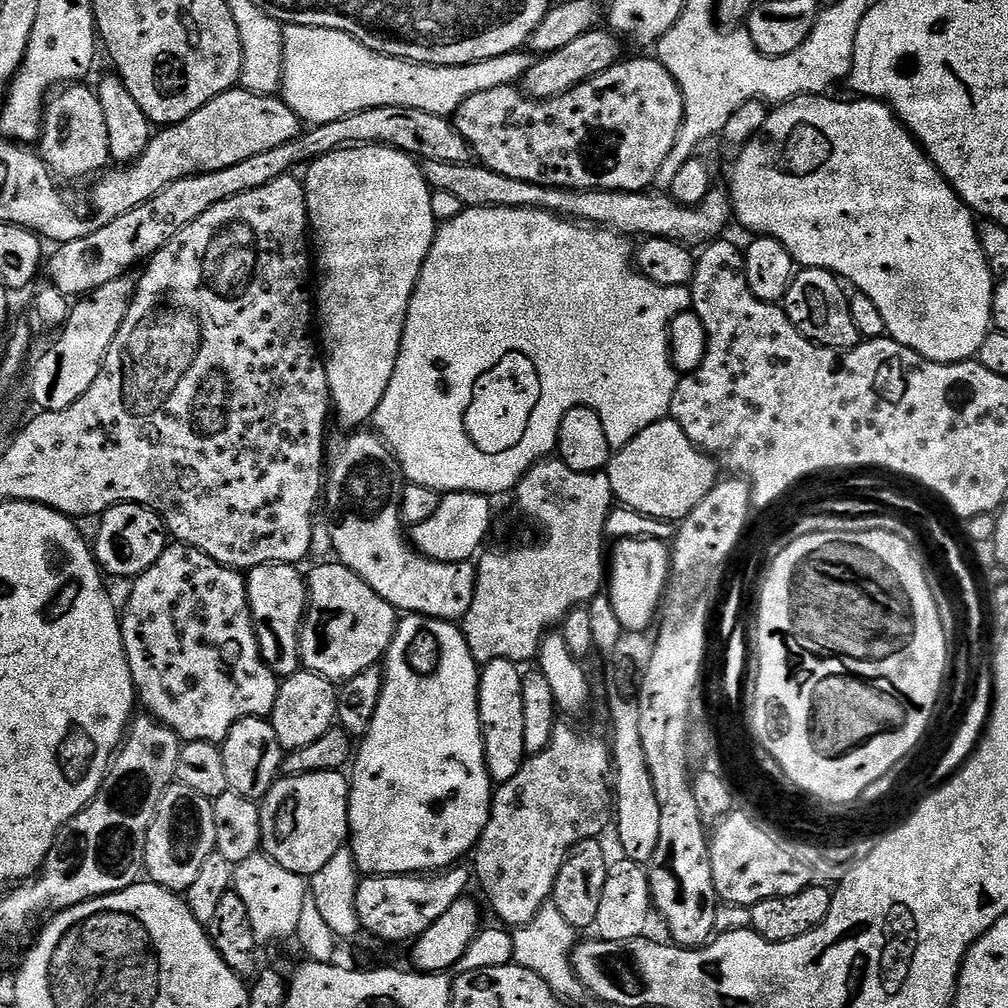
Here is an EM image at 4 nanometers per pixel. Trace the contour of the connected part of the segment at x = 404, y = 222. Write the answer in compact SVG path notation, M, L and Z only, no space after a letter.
M361 144L339 148L337 152L326 154L322 158L313 160L307 165L308 177L303 177L304 193L308 203L308 222L310 236L314 241L314 272L320 281L314 284L314 312L318 317L318 340L322 345L322 355L326 366L328 379L328 395L334 416L340 419L344 430L356 430L375 417L378 406L386 394L386 386L390 386L390 378L394 378L394 366L398 362L400 343L404 333L404 323L408 313L408 303L416 289L422 266L426 262L426 254L430 254L430 246L436 237L438 221L434 218L434 210L430 210L430 198L433 191L428 187L424 177L424 169L418 163L417 157L409 156L407 152L400 152L396 148L388 148L385 144Z

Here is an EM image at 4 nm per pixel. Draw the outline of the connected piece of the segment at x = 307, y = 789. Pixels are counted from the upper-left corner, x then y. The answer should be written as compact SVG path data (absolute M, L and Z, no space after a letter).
M343 771L311 772L277 779L259 801L263 855L278 862L278 866L286 866L293 877L311 878L317 874L349 839L349 787L349 777Z

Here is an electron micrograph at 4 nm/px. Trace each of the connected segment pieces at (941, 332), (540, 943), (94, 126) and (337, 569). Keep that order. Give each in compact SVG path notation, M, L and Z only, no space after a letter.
M821 94L818 96L799 96L796 100L788 100L785 104L773 107L766 118L766 126L762 126L762 130L756 137L748 141L739 149L740 152L736 156L736 161L732 164L732 173L728 176L726 187L729 196L732 198L732 211L734 213L735 223L741 224L744 228L749 228L750 231L756 232L757 237L769 236L778 242L782 242L782 246L786 246L786 250L791 254L793 261L800 268L827 268L828 271L833 272L841 281L847 282L855 291L866 294L866 298L870 298L870 302L874 302L874 306L878 306L878 310L882 313L882 322L886 322L886 333L891 339L897 340L902 346L906 346L910 350L914 350L918 354L925 356L927 360L933 360L939 364L961 364L964 360L970 360L976 357L978 350L982 346L982 342L986 342L988 333L993 331L994 325L992 323L992 297L994 295L994 277L990 266L986 262L986 258L982 254L982 246L978 242L978 234L976 233L978 227L977 217L974 215L971 208L961 200L960 195L957 194L948 184L948 180L939 170L934 166L934 162L921 148L920 143L913 138L912 133L908 128L896 117L896 113L888 107L882 100L870 100L867 98L852 98L856 100L827 100L827 95Z
M551 902L544 904L529 924L512 932L514 961L526 970L534 970L534 974L538 974L538 978L542 978L542 982L546 982L546 986L550 986L550 990L565 1001L580 1000L586 996L586 989L572 969L572 951L578 943L576 936L577 929L562 918L558 906Z
M88 86L61 87L49 95L44 106L38 151L61 181L80 180L83 176L95 177L110 160L102 102L91 87L84 87Z
M339 562L320 564L307 573L308 611L304 614L304 624L300 628L300 658L303 667L310 672L333 682L343 682L362 674L362 670L377 667L385 659L396 633L398 613L386 598L374 594L354 570Z

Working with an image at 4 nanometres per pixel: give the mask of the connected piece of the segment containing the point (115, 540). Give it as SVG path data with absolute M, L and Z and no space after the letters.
M115 504L113 508L105 510L98 523L100 525L96 528L94 555L96 563L109 577L135 578L142 575L150 570L150 566L154 566L154 562L158 562L158 558L170 543L160 515L140 504Z

